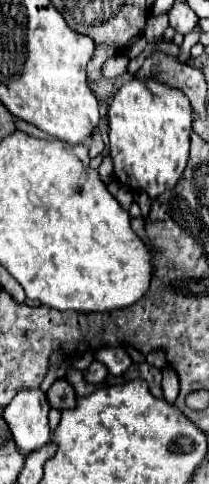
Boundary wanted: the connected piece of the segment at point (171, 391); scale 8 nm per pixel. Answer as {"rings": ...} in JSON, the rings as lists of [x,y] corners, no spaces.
{"rings":[[[169,365],[163,367],[163,393],[165,393],[165,401],[169,401],[169,403],[173,403],[179,393],[177,373],[173,373],[173,369]]]}

